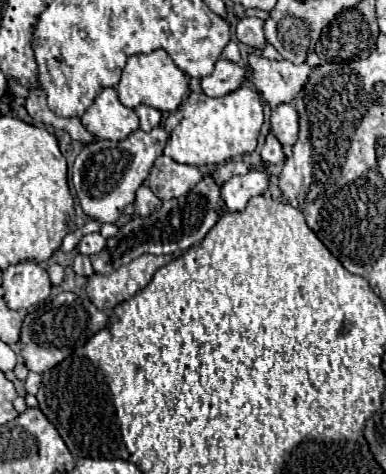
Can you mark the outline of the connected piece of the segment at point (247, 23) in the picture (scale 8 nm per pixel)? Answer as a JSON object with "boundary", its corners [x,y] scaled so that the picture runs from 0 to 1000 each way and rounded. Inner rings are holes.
{"boundary":[[[632,36],[617,44],[617,86],[663,103],[663,108],[679,108],[679,99],[689,99],[689,78],[684,78],[684,65],[679,65],[679,53],[684,44],[679,40],[663,40],[663,36]]]}

